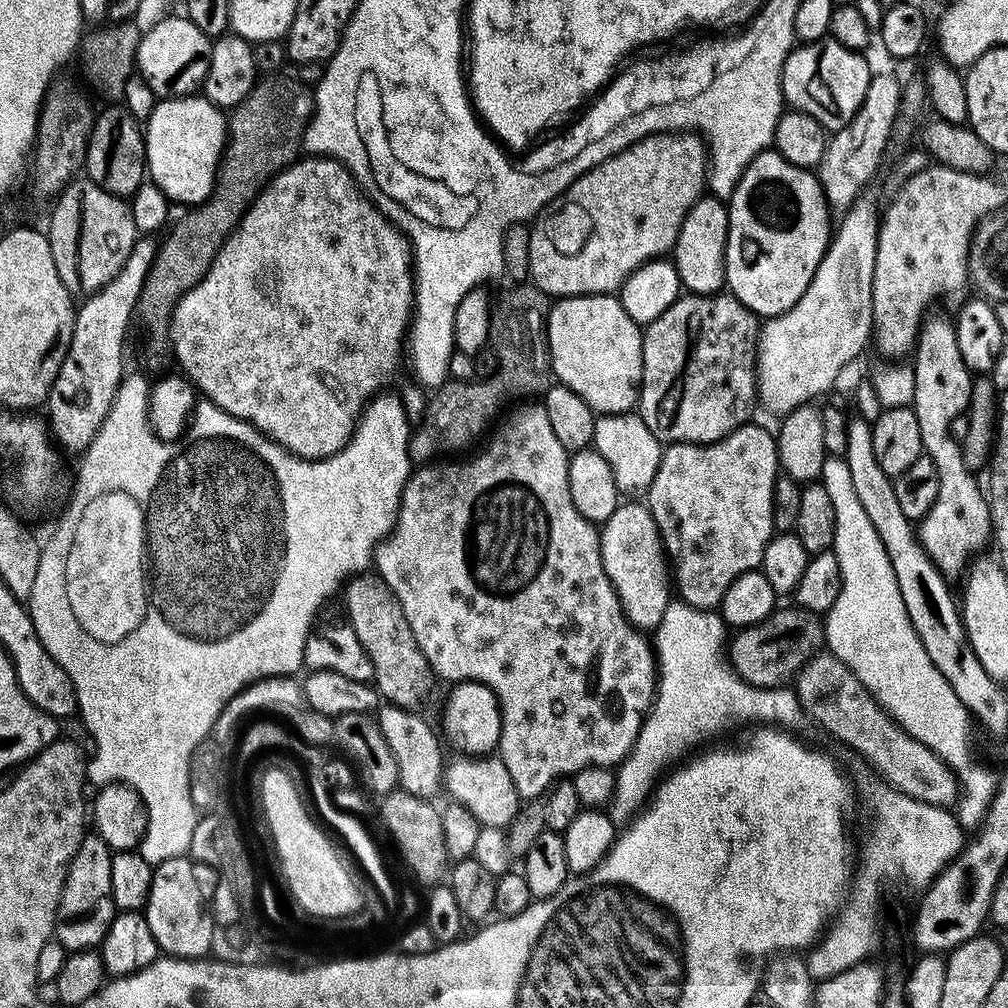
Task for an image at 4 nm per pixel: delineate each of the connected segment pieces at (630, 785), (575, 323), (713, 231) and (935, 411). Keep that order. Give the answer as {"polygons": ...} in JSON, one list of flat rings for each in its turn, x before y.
{"polygons":[[[679,598,671,599,662,621,654,630,654,651,657,661,657,688,652,709,640,727,639,736,627,759,617,767,616,786,610,781,611,771,607,768,590,766,582,768,573,775,572,781,578,793,581,805,585,807,601,807,614,790,614,798,607,805,606,811,611,821,618,828,625,827,633,816,645,805,653,791,660,770,670,760,676,760,684,755,686,750,700,744,724,731,732,728,736,720,756,720,760,726,783,726,785,729,795,729,795,724,802,719,799,698,791,687,756,688,746,683,735,671,731,663,726,661,726,645,728,628,719,613,713,609,690,606]],[[615,295,566,296,557,299,548,309,548,353,555,379,574,390,597,414,630,412,637,407,643,341,641,325,632,321]],[[705,194,694,202,694,206,690,206,690,210,684,215,682,226,678,230,676,244,672,247,670,253,671,263,674,265,681,285,694,296,715,296,726,284,724,251,726,250,726,238,728,237,728,206,723,199,719,200,716,196,719,195]],[[931,316,921,323,920,334,916,338,916,364,911,365,914,378,912,404,921,430,923,455,936,464,938,494,929,512,919,521,918,539,924,552,936,563,936,569,949,581,955,582,961,579,970,561,977,555,975,552,987,544,989,547,992,515,985,489,981,481,980,484,976,481,978,479,973,472,966,468,961,441,953,437,950,430,952,420,968,411,974,376,962,358,962,350,958,350,955,323,949,317,947,320,944,316]]]}

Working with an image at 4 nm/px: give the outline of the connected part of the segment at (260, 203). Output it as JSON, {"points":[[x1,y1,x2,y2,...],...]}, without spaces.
{"points":[[309,155,307,158,297,159,282,169,276,176,273,176,266,185,257,194,256,200,245,210,240,223,232,231,232,235,223,244,209,268,209,272,193,289,184,295,174,306,171,320,169,322,169,338,171,340,171,355,175,363,180,363,184,370,183,375,190,381,192,387,203,399,217,404,226,414,234,414,234,418,245,420,253,424,260,432,268,436,268,439,280,444,287,452,292,452,295,456,301,456,303,460,324,460,327,456,332,456,335,452,341,452,348,444,348,439,352,436,352,431,356,429,356,421,360,419,360,413,364,410,364,405,381,391,380,388,396,372,396,367,402,360,402,349,406,344,406,333,409,323,412,319,412,309,414,307,414,297,416,294,416,277,413,276,413,257,412,247,404,233,390,223,387,218,377,210,375,204,364,195,361,187,357,184,355,177,337,160,329,159,327,156]]}

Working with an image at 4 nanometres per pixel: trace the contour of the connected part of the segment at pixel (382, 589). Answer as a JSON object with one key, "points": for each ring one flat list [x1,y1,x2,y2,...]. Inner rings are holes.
{"points":[[363,572,351,577,345,585,345,594,347,621,371,658,371,665,374,666,372,680,384,696,383,699,402,709,421,709,432,690,434,673,414,639,414,632,397,596,385,580,374,572]]}

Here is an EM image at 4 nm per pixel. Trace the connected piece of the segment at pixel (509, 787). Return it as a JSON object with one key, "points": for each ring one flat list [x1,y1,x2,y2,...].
{"points":[[457,755,457,760,449,759,444,769,444,788,451,799,460,803,474,816,478,824,485,828,507,829,508,823,520,813,522,801,510,778,510,770,500,760,499,755]]}

